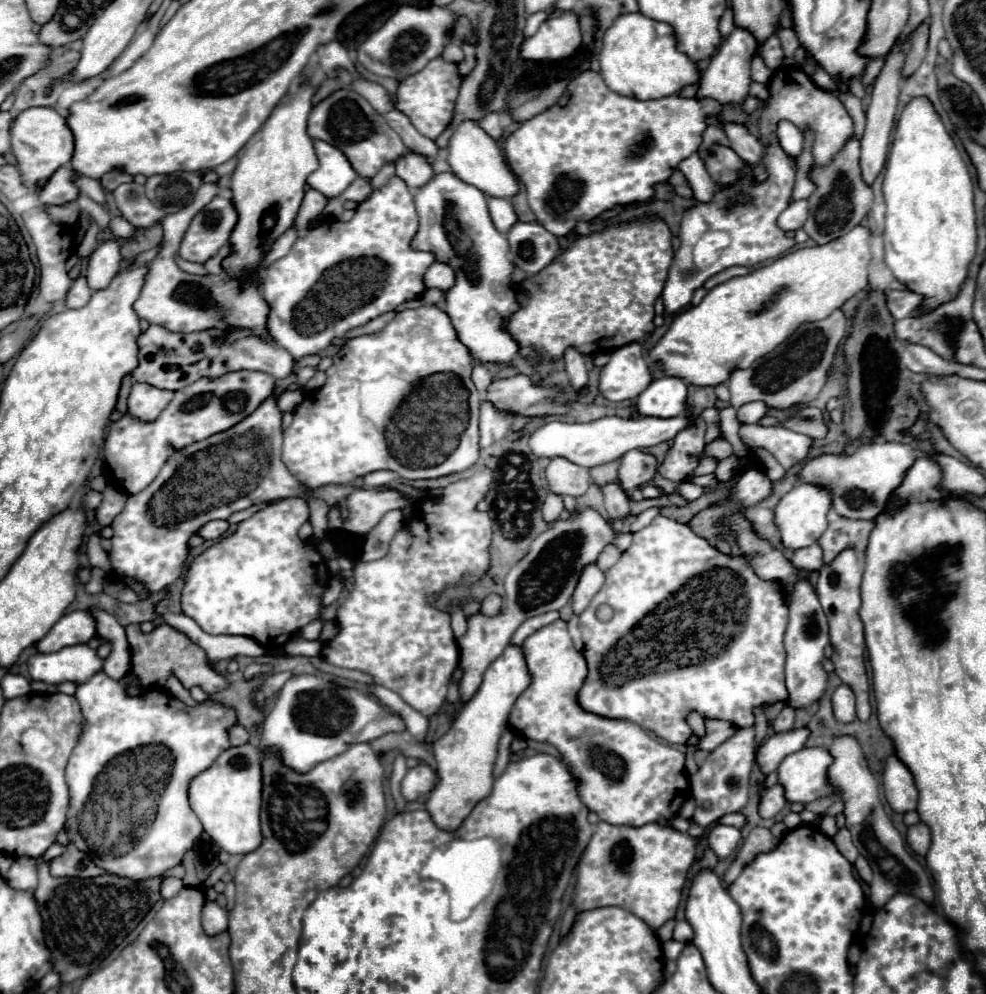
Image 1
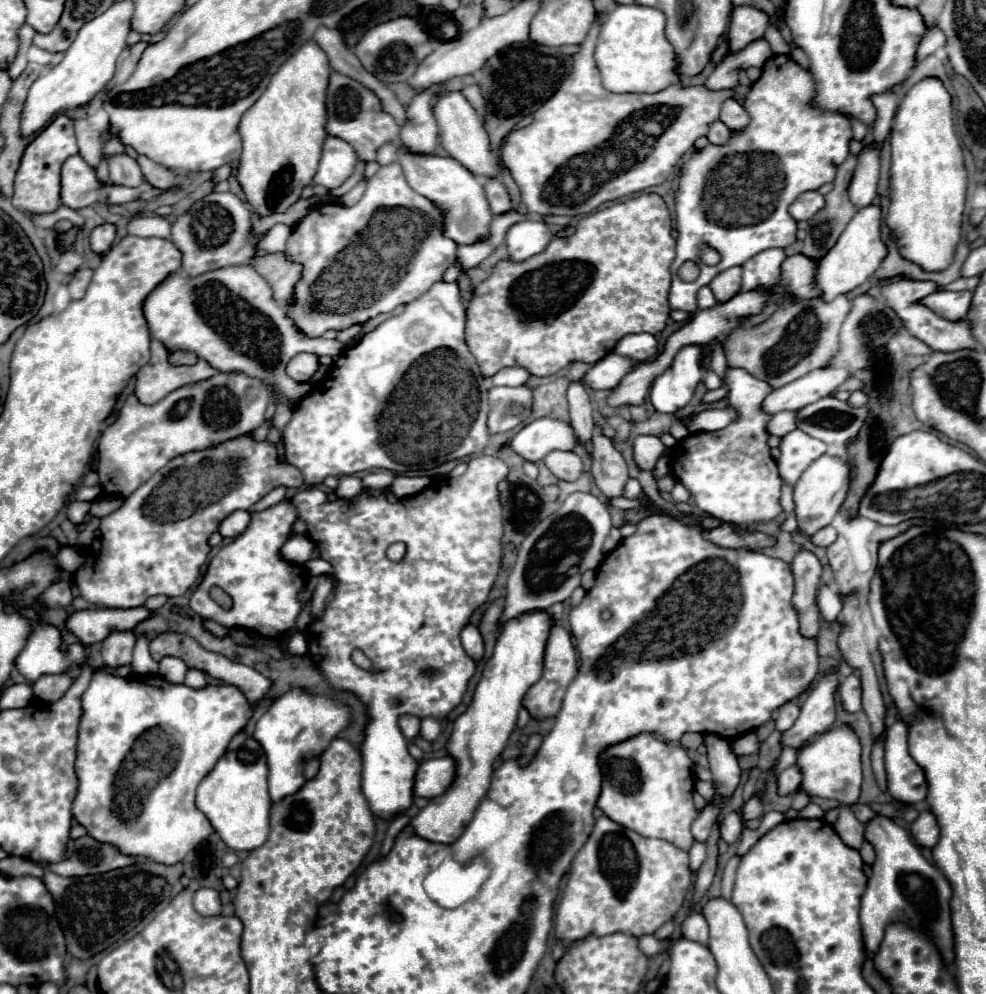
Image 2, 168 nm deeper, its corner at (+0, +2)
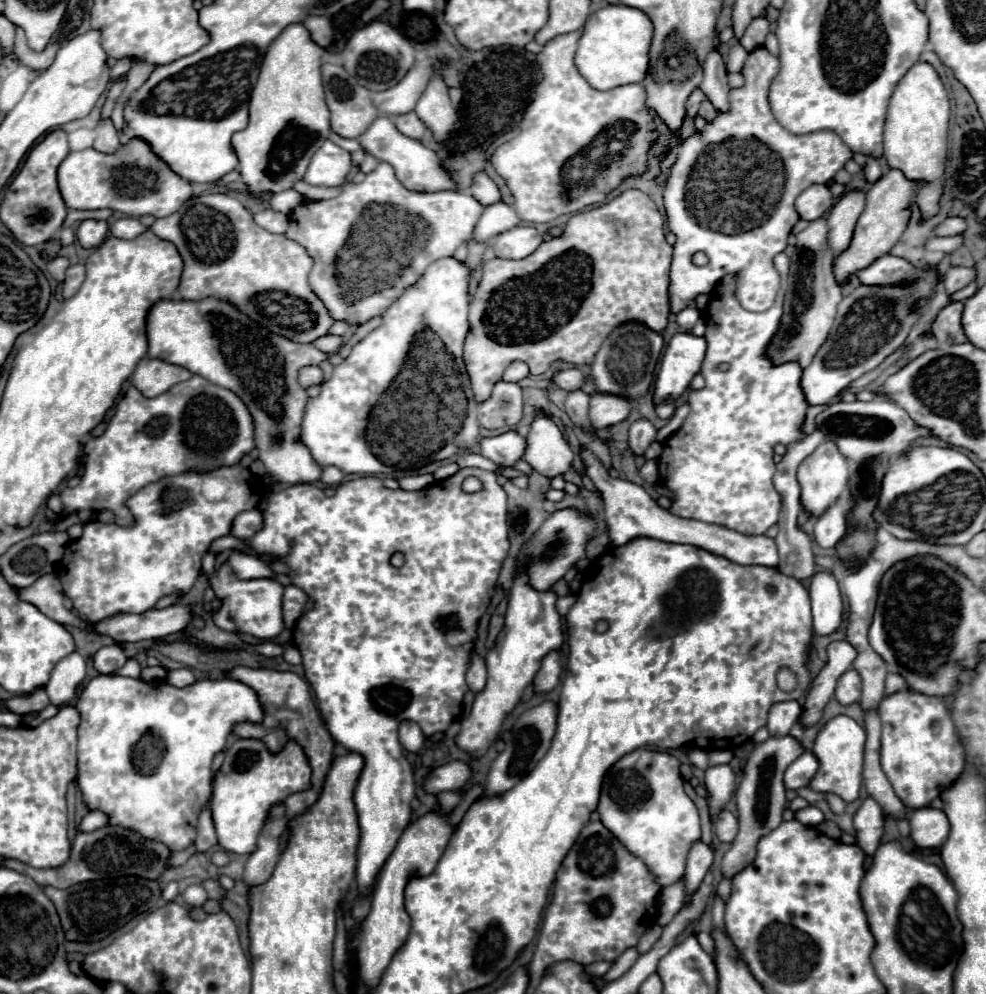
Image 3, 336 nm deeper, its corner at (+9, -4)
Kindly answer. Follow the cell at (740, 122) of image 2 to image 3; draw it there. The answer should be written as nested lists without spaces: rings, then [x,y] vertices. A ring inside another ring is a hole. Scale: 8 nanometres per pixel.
[[[712,49],[706,57],[704,63],[704,79],[700,83],[700,89],[704,91],[704,95],[712,101],[712,105],[718,111],[726,111],[728,107],[728,83],[726,83],[726,65],[722,61],[722,55],[718,49]]]

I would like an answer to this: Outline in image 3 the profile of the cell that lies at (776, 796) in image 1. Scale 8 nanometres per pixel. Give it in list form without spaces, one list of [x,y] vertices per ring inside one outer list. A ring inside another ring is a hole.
[[[804,751],[788,769],[784,775],[786,789],[800,789],[806,787],[812,777],[818,771],[818,757],[812,751]]]

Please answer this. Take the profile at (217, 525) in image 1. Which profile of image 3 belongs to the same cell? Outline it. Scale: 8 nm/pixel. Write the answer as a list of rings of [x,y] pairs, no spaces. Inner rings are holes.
[[[250,509],[250,511],[242,511],[234,519],[232,535],[238,537],[238,539],[250,539],[260,529],[262,529],[262,511],[260,509]]]

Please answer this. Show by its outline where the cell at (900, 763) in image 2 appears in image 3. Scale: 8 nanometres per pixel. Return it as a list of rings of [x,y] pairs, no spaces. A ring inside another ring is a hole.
[[[906,689],[884,695],[878,715],[882,721],[882,771],[902,803],[910,809],[928,807],[966,769],[966,753],[954,731],[946,703],[940,697]]]

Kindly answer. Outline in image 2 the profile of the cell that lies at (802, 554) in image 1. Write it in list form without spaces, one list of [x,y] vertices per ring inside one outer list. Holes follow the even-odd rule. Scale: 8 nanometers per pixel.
[[[829,525],[829,527],[823,527],[819,533],[815,533],[811,537],[811,543],[817,545],[817,547],[829,547],[835,539],[837,539],[837,531]]]

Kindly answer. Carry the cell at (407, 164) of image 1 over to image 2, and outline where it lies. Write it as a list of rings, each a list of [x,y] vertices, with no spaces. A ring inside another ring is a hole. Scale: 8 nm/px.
[[[431,85],[417,93],[407,107],[407,123],[401,127],[401,145],[409,153],[431,155],[437,145],[437,121],[433,117],[433,101],[439,93],[439,85]]]

